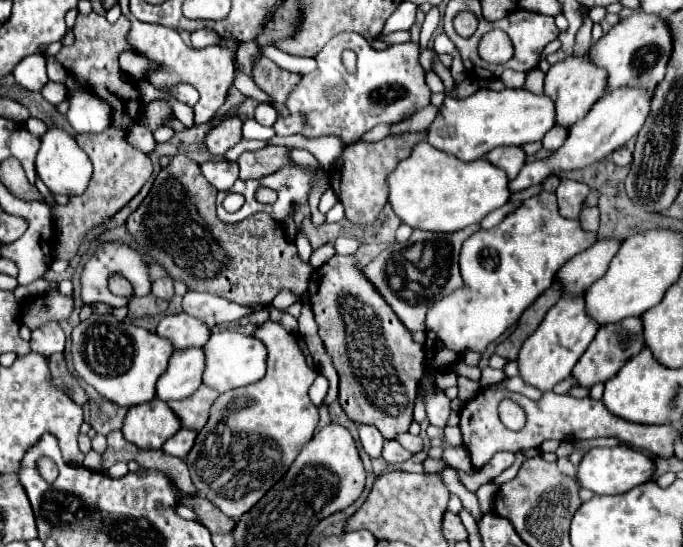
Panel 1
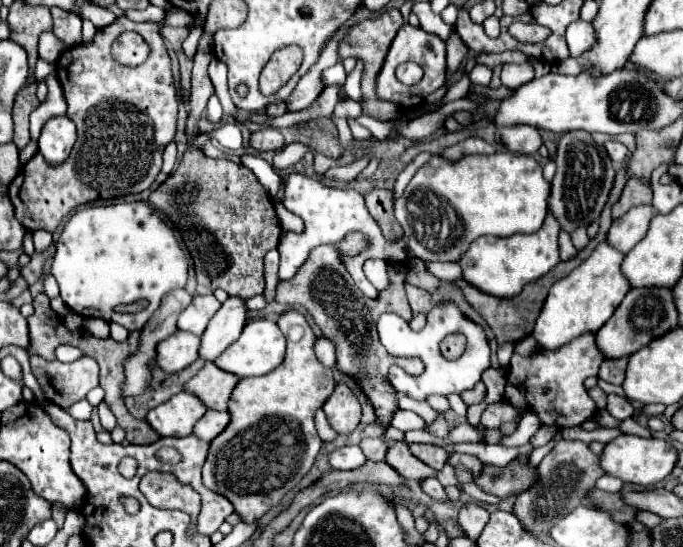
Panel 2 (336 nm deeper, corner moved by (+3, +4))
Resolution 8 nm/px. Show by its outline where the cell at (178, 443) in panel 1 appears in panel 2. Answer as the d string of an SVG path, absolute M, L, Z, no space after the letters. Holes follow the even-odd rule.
M207 411L193 427L193 435L197 435L201 441L211 441L225 429L227 423L229 423L227 411Z

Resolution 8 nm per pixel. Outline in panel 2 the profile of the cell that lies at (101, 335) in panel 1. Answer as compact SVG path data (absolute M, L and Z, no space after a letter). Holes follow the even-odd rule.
M175 331L171 337L157 343L155 349L157 365L165 373L177 373L189 367L197 359L199 341L201 339L197 335L189 335L187 331Z

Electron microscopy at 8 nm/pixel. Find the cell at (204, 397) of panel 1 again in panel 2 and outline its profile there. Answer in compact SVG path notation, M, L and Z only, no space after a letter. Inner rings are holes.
M205 363L203 369L185 383L185 391L199 397L207 409L225 411L227 399L237 381L239 379L235 375L221 371L215 363Z

